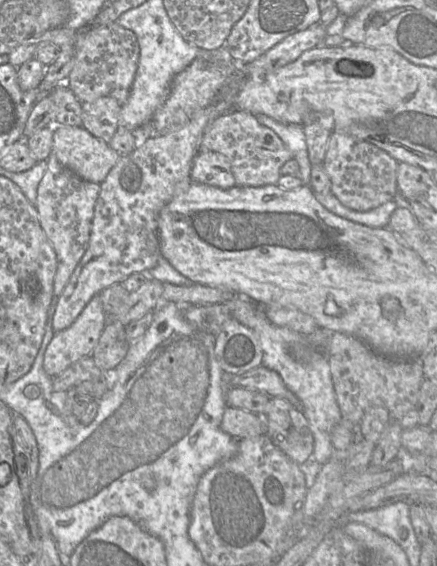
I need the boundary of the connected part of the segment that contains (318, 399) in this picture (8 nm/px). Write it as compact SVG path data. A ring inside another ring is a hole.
M235 296L229 299L228 301L226 301L225 303L218 303L218 304L225 304L230 311L231 317L233 316L240 323L248 326L249 328L253 329L256 332L263 351L261 366L277 372L281 376L286 387L291 392L293 392L301 401L302 413L309 423L309 427L311 429L311 432L314 438L313 459L315 459L320 464L324 464L326 461L330 459L330 457L333 455L334 451L336 450L332 444L330 435L335 424L339 422L341 419L341 412L340 412L339 405L337 403L330 365L324 351L312 350L310 351L311 356L309 361L296 361L289 354L289 351L288 351L289 345L291 343L310 343L308 342L308 339L306 339L307 335L300 334L287 327L282 327L282 326L273 324L266 317L261 305L255 303L248 297Z

